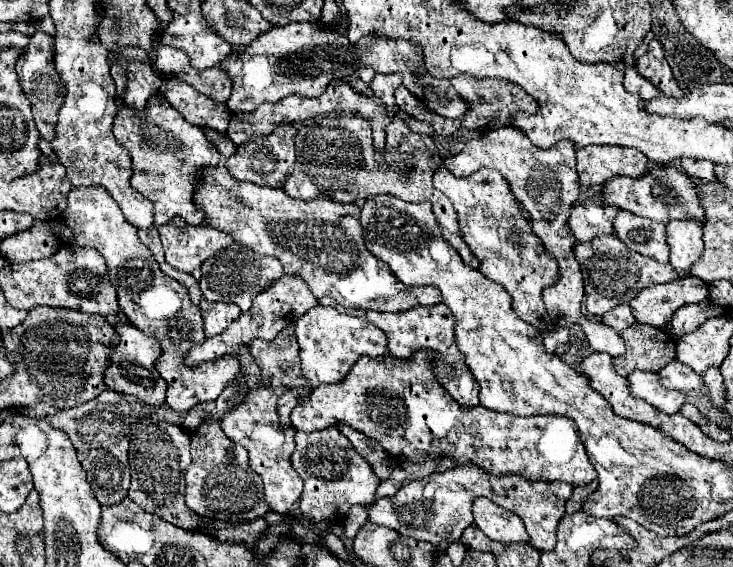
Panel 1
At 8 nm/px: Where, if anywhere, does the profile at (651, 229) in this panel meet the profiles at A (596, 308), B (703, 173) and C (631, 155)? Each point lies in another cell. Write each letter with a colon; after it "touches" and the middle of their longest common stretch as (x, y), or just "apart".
A: touches (637, 252)
B: apart
C: apart

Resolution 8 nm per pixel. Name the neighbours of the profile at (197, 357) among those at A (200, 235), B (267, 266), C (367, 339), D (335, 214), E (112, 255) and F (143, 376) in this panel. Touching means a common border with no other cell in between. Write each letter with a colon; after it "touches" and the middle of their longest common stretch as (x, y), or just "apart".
A: apart
B: touches (260, 293)
C: touches (304, 313)
D: touches (304, 282)
E: touches (203, 362)
F: apart

